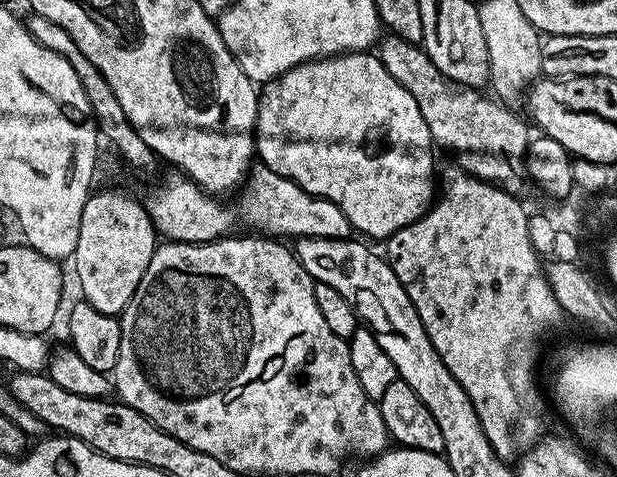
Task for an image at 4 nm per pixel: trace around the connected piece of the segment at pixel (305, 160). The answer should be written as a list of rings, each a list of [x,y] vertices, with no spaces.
[[[350,52],[347,54],[334,54],[328,58],[313,58],[310,62],[299,64],[287,72],[283,72],[278,78],[272,78],[270,82],[264,83],[260,87],[257,95],[257,133],[255,135],[255,154],[258,159],[271,172],[299,184],[309,194],[316,198],[326,198],[331,200],[347,216],[350,227],[358,235],[369,238],[381,238],[387,240],[399,228],[411,224],[415,220],[422,218],[429,207],[435,201],[435,170],[433,174],[433,137],[431,132],[427,132],[427,123],[423,120],[423,115],[419,112],[419,104],[415,104],[415,96],[383,68],[380,57],[373,52]]]

